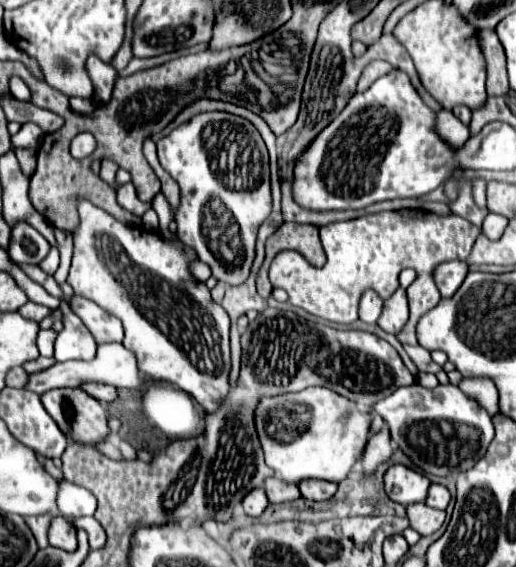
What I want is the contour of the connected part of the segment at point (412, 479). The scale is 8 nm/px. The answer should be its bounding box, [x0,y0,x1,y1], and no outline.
[383,464,429,506]

